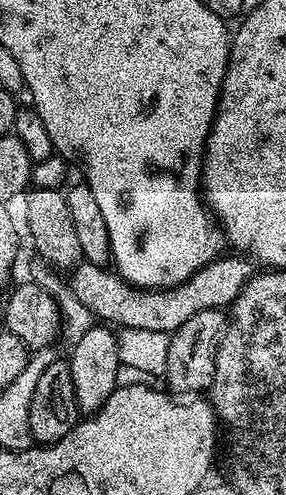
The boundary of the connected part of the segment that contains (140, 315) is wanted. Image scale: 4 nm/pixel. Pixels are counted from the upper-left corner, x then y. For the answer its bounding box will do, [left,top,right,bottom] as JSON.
[73,256,256,334]

